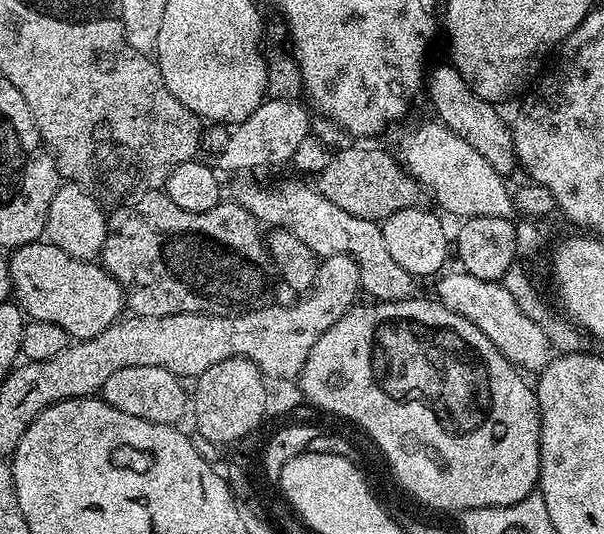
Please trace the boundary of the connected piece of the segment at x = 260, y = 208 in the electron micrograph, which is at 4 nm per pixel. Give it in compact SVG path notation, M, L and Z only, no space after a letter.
M284 181L280 189L275 189L272 185L244 185L234 193L234 197L242 207L246 207L246 211L250 211L250 215L256 217L261 226L279 227L290 231L290 235L298 235L298 239L302 239L302 243L306 243L306 247L310 247L310 251L315 253L317 258L333 257L339 253L350 255L360 268L360 288L365 294L368 292L372 296L369 298L376 301L404 301L417 292L417 278L402 271L402 266L390 256L386 239L382 239L380 225L370 219L358 219L358 215L350 215L350 211L342 211L342 207L330 203L330 199L326 199L326 195L322 195L319 188L312 186L311 189L300 181Z

